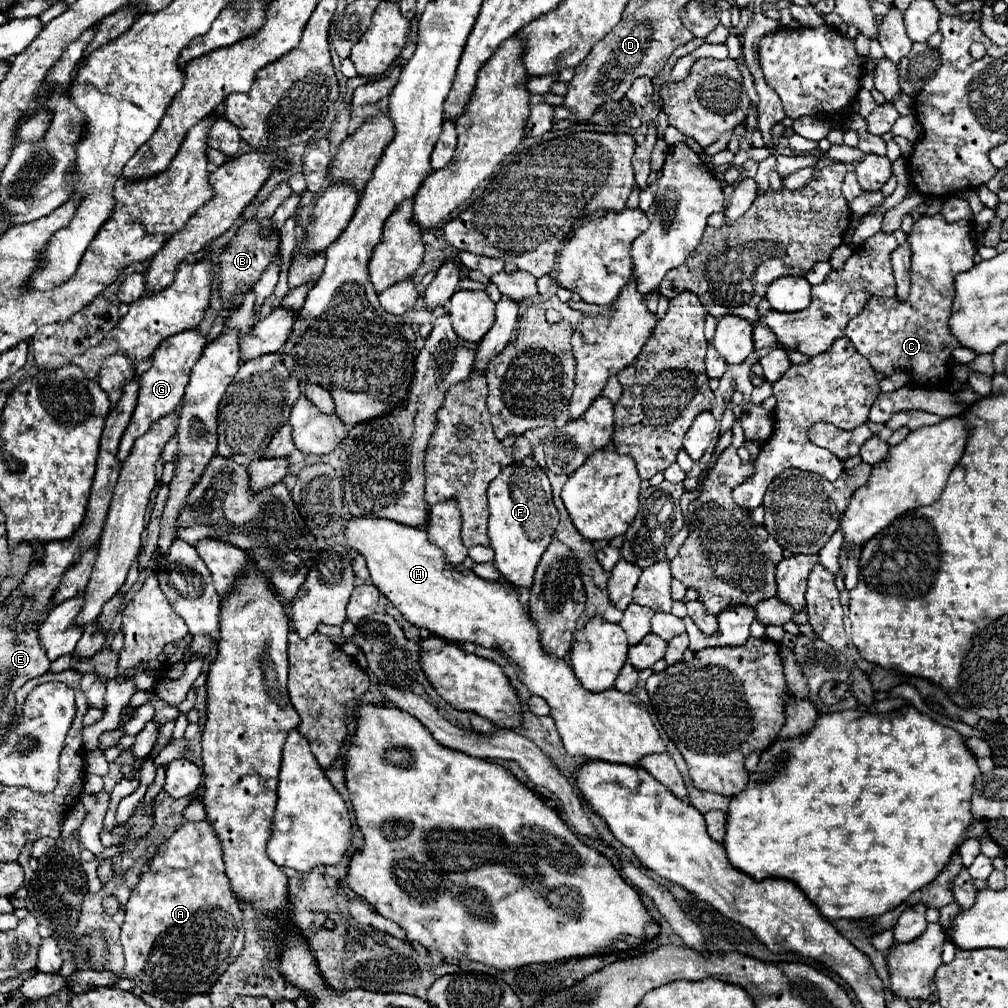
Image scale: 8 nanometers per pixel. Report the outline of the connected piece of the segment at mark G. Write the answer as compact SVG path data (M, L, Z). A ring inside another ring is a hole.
M184 330L184 332L178 332L176 336L170 336L166 338L152 354L152 368L148 372L144 372L140 376L140 394L138 394L138 404L134 408L134 414L132 414L132 420L120 440L120 450L116 454L116 458L120 462L124 462L124 458L128 458L134 442L144 436L152 424L164 416L168 416L170 412L174 412L180 402L182 402L182 396L184 396L184 388L188 384L188 376L190 376L190 370L192 366L196 364L196 360L200 358L202 350L206 346L206 338L198 332L198 330Z

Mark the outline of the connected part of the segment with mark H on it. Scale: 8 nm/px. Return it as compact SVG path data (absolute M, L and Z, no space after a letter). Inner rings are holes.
M350 518L346 526L346 544L366 556L374 586L408 622L450 642L468 640L486 648L500 648L518 666L518 678L528 690L550 704L550 714L570 756L636 768L644 756L666 752L666 744L648 708L634 694L622 694L616 688L594 694L582 688L566 660L542 652L538 630L528 616L528 606L516 598L516 592L506 592L508 588L498 582L478 578L462 564L448 564L444 554L428 542L424 528L412 528L382 518Z

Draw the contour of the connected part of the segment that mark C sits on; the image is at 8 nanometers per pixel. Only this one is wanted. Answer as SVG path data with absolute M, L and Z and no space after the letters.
M938 214L934 216L922 216L914 222L908 242L912 248L912 266L910 266L910 294L908 300L898 300L898 298L880 298L880 296L870 296L864 308L848 322L846 326L846 336L854 344L854 348L872 364L874 370L882 372L884 376L892 376L894 372L906 372L908 380L912 386L946 386L950 382L950 360L952 360L952 350L960 346L956 336L948 328L950 312L952 312L952 302L956 294L954 278L960 272L966 272L968 268L974 266L972 258L976 254L976 242L972 240L972 222L968 220L958 220L958 222L946 222Z

